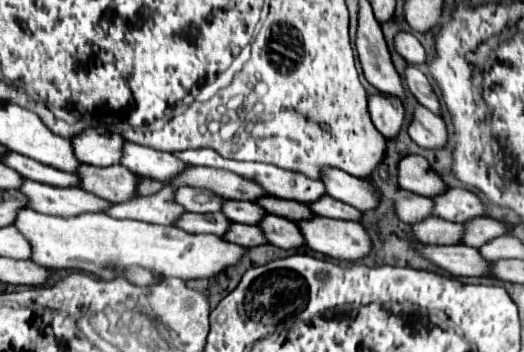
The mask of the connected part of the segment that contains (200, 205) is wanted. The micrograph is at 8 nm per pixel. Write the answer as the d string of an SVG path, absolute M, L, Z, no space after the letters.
M180 187L176 191L176 201L184 205L186 211L192 213L214 213L214 211L222 211L226 199L198 187Z

